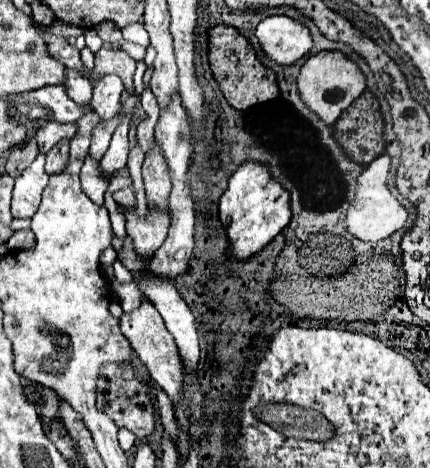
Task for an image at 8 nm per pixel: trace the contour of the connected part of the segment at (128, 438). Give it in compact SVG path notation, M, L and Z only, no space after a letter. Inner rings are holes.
M121 428L118 432L118 441L123 451L127 452L135 445L136 436L129 430Z

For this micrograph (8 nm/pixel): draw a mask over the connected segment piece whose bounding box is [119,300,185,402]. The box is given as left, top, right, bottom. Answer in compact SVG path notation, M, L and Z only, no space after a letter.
M141 300L139 308L135 308L131 312L123 312L123 316L119 318L119 328L121 328L123 336L129 340L131 348L137 354L137 358L141 360L141 364L147 366L151 380L155 384L159 384L161 390L173 402L179 402L183 398L183 390L185 390L185 382L183 382L185 370L183 370L183 362L179 360L179 350L175 348L175 340L167 332L165 324L163 324L163 318L155 310L155 306L147 300Z

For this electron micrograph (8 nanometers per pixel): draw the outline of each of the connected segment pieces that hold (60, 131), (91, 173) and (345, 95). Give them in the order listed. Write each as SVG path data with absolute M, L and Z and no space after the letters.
M49 120L49 122L43 124L43 126L37 130L37 134L35 134L39 152L43 154L45 148L53 148L53 146L59 144L61 140L71 140L75 134L77 134L77 124L59 124L59 122Z
M87 156L87 160L83 160L83 168L79 170L79 182L81 182L83 192L89 196L89 200L93 204L103 206L103 194L105 194L109 182L103 176L103 172L99 170L99 162L93 160L91 156Z
M319 52L319 54L311 56L301 66L301 72L297 76L297 90L301 94L303 104L307 104L307 108L311 108L311 112L315 112L317 116L321 116L321 120L327 126L331 126L331 124L335 124L335 120L339 118L339 114L357 96L361 96L361 92L365 90L365 76L341 52Z

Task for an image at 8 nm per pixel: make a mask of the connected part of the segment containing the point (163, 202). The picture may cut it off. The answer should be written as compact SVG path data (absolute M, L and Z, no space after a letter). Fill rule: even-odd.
M157 144L145 156L143 182L145 182L147 200L157 208L167 210L167 196L171 192L171 180L169 180L169 172L167 172L167 162L165 162L163 154L159 152Z

